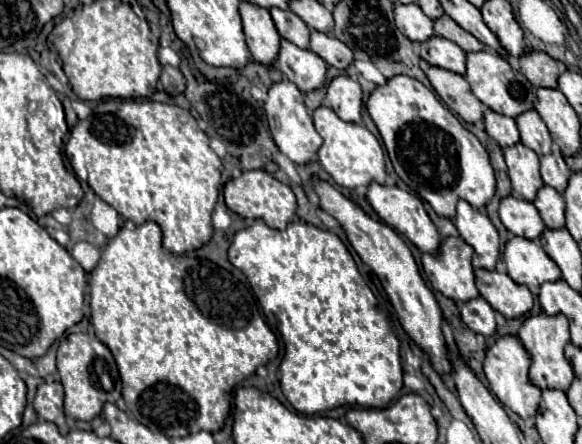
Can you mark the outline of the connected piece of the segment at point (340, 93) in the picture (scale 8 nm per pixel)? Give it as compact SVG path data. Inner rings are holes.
M336 76L328 84L326 106L330 106L342 120L360 122L362 110L362 90L356 80L350 76Z

